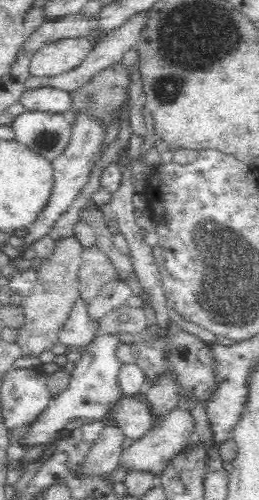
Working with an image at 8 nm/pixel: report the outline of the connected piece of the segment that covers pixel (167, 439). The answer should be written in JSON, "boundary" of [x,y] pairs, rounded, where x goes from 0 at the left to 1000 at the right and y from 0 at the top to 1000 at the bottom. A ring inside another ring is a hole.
{"boundary":[[[691,814],[680,816],[656,830],[645,830],[641,836],[602,840],[587,848],[568,870],[510,884],[510,890],[494,896],[471,896],[463,910],[456,910],[448,938],[463,936],[463,940],[479,940],[486,946],[502,946],[506,942],[571,946],[595,952],[602,966],[614,968],[614,960],[622,958],[633,940],[656,930],[672,912],[687,910],[695,894],[718,886],[749,858],[741,832],[734,832],[726,824],[695,820]]]}

